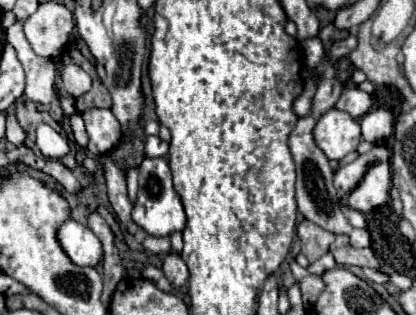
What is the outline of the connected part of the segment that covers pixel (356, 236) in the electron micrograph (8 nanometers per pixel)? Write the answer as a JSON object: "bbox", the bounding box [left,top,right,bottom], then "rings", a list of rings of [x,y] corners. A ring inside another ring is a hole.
{"bbox":[350,229,370,247],"rings":[[[354,229],[350,233],[350,243],[354,247],[370,247],[370,235],[366,229]]]}

